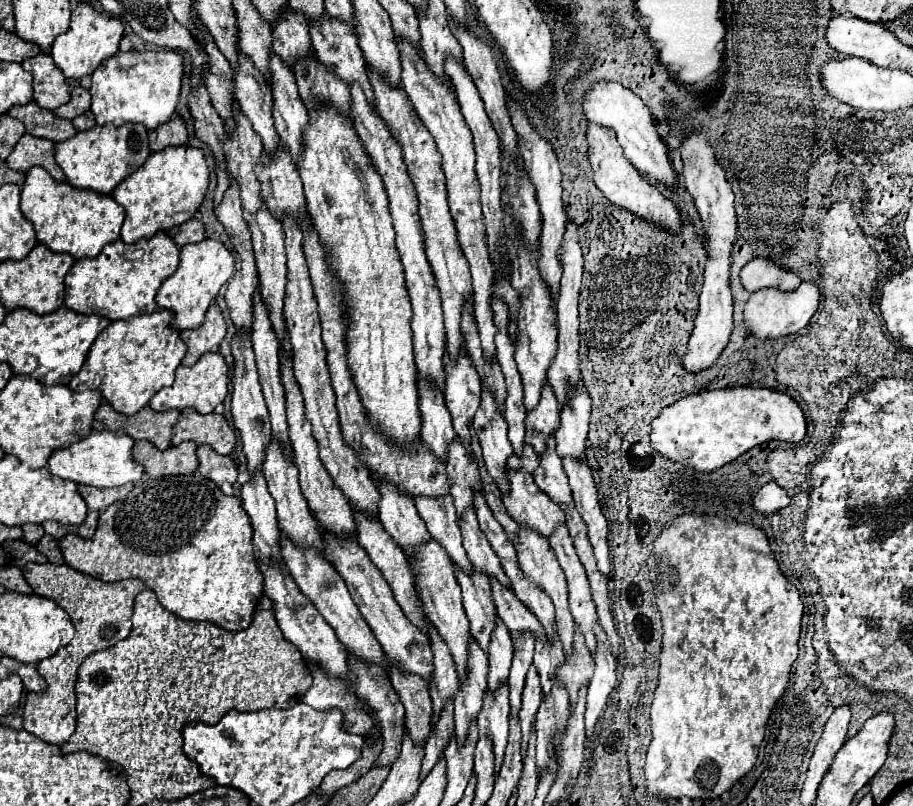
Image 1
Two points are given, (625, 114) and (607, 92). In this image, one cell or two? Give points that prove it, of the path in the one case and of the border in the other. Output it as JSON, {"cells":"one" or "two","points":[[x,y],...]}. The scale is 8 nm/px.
{"cells":"one","points":[[618,102]]}

